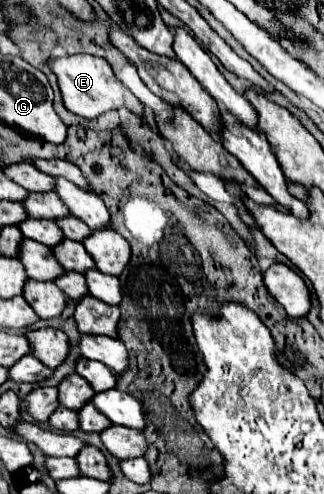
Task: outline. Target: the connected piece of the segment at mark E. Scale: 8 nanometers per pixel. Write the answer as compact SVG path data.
M75 54L75 56L55 58L55 60L49 62L49 66L53 68L53 72L59 78L59 88L61 88L61 94L63 94L63 102L65 102L65 108L69 112L73 112L77 116L83 116L83 118L97 118L99 114L103 114L107 110L117 110L117 108L125 106L135 116L143 118L141 102L117 80L111 66L103 58L89 56L89 54Z

